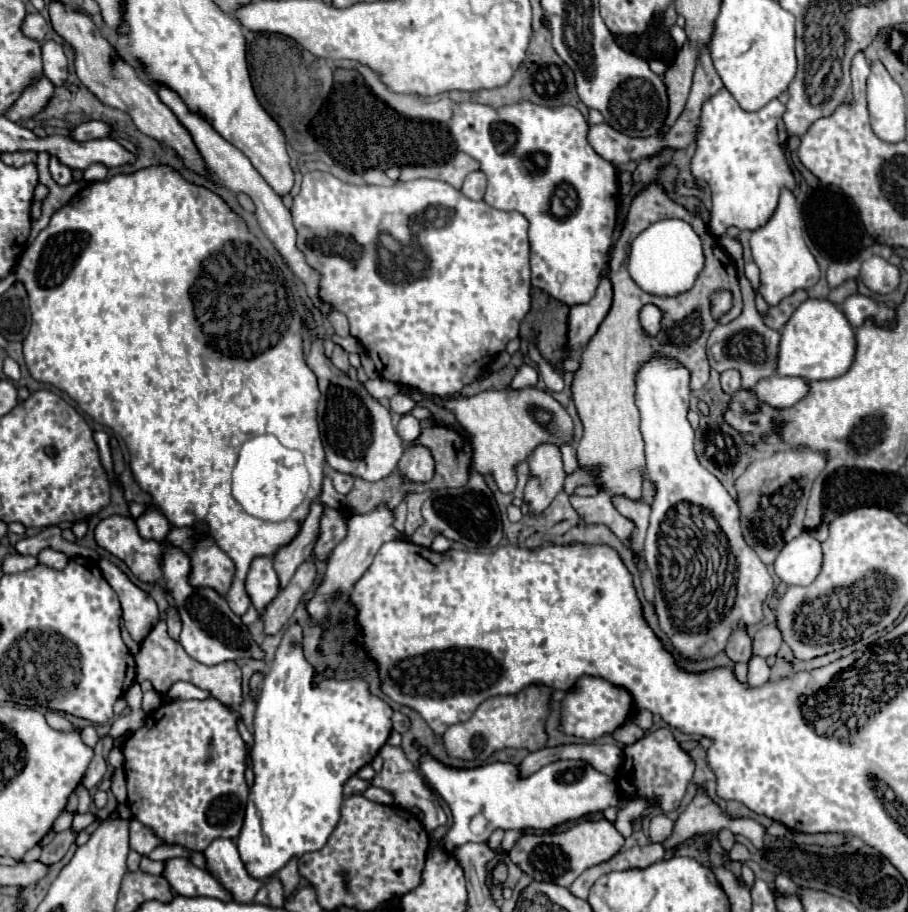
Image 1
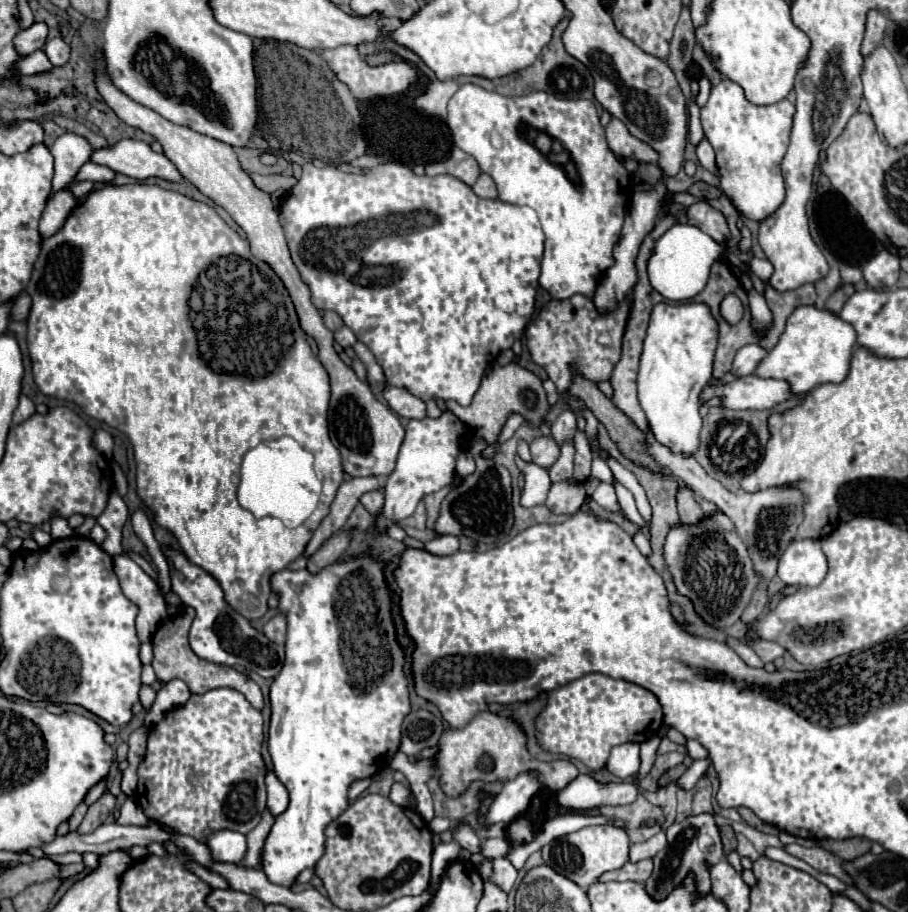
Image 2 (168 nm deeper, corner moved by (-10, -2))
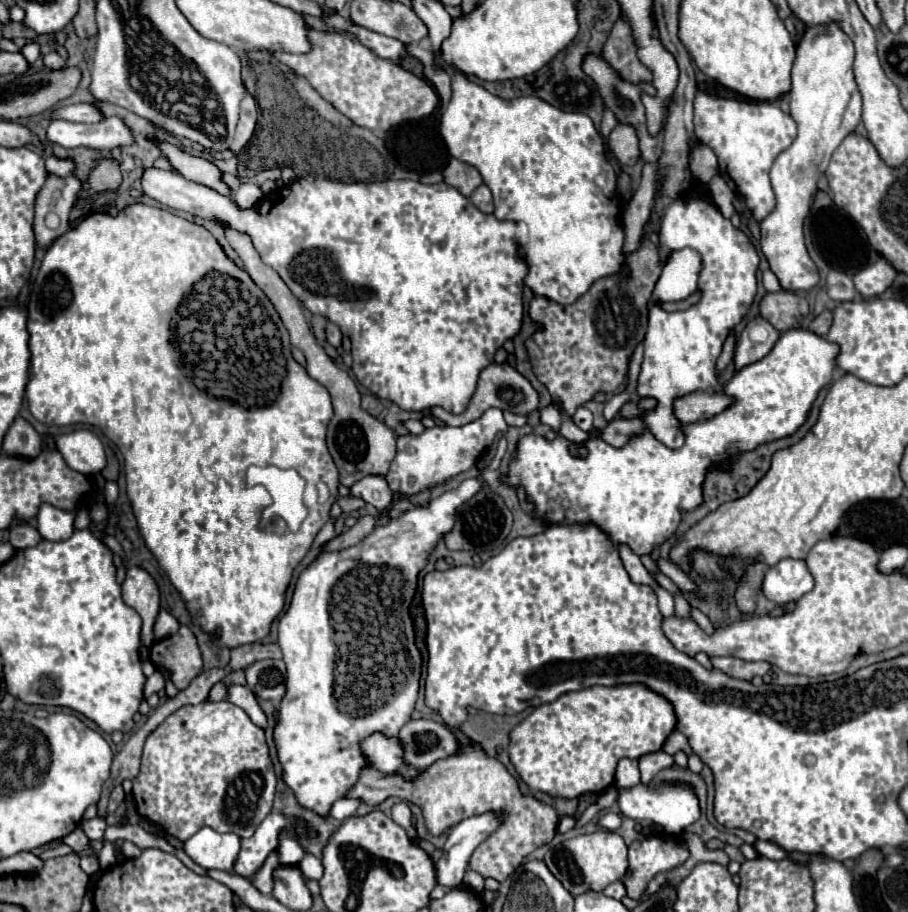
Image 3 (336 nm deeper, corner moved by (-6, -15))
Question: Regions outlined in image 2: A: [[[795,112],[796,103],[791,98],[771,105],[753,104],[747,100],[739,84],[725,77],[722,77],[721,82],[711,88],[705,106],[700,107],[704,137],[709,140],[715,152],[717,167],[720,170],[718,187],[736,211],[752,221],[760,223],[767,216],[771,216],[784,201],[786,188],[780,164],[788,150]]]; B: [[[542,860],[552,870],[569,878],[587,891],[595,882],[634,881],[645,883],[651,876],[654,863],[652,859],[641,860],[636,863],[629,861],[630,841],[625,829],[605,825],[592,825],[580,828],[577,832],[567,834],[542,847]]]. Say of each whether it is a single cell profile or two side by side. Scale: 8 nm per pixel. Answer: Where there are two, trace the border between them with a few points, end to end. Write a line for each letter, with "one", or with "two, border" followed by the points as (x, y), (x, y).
A: one
B: two, border (628, 861), (616, 869), (605, 871), (598, 878), (598, 881)

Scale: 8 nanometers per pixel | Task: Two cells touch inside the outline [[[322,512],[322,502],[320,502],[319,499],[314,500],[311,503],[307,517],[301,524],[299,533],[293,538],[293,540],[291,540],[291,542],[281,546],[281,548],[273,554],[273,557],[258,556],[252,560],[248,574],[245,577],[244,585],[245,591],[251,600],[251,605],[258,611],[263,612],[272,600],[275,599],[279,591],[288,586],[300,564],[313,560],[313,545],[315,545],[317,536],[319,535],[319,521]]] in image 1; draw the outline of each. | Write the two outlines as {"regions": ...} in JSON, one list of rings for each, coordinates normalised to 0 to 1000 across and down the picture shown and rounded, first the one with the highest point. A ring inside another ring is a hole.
{"regions":[[[[351,547],[343,552],[340,563],[331,575],[329,584],[301,607],[301,622],[306,632],[308,647],[317,643],[324,628],[334,616],[345,614],[345,598],[351,587],[351,571],[356,561]]],[[[281,611],[270,633],[269,641],[276,663],[290,671],[308,648],[300,611]]]]}

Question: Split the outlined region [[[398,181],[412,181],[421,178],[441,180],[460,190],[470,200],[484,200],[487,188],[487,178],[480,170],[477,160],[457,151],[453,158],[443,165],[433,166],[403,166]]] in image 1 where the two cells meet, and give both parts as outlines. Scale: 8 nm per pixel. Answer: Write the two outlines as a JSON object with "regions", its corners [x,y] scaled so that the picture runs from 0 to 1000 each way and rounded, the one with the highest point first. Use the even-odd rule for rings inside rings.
{"regions":[[[[503,166],[491,180],[477,182],[450,181],[442,183],[441,186],[442,191],[438,198],[454,198],[464,195],[486,197],[486,200],[496,202],[499,206],[507,208],[512,194],[518,189],[529,186],[529,181],[517,169]]],[[[530,186],[518,189],[510,200],[507,209],[518,219],[533,219],[534,209],[536,206],[536,195]]]]}

